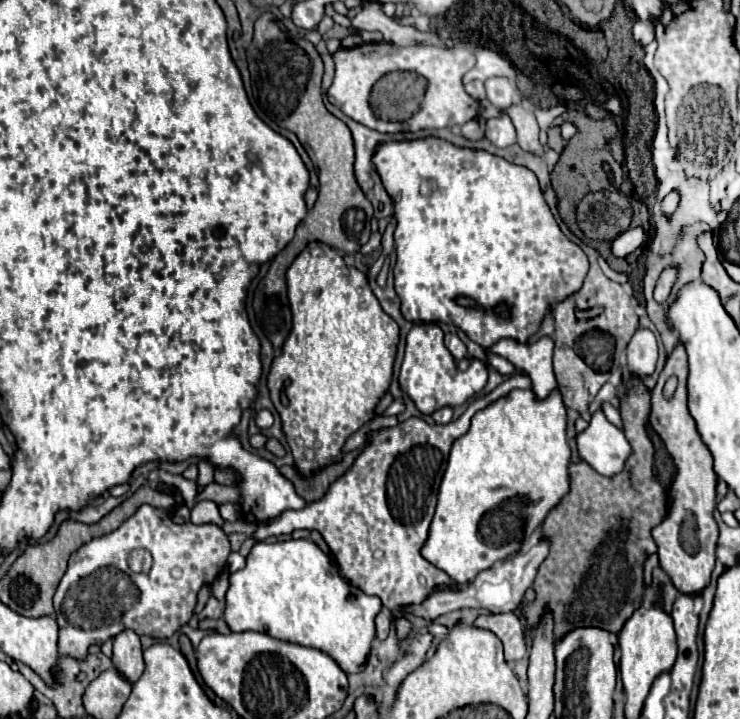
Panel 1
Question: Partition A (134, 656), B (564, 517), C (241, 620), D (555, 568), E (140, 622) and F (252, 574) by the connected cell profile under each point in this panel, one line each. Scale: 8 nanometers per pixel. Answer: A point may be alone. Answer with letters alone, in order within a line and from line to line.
A
B D
C F
E

